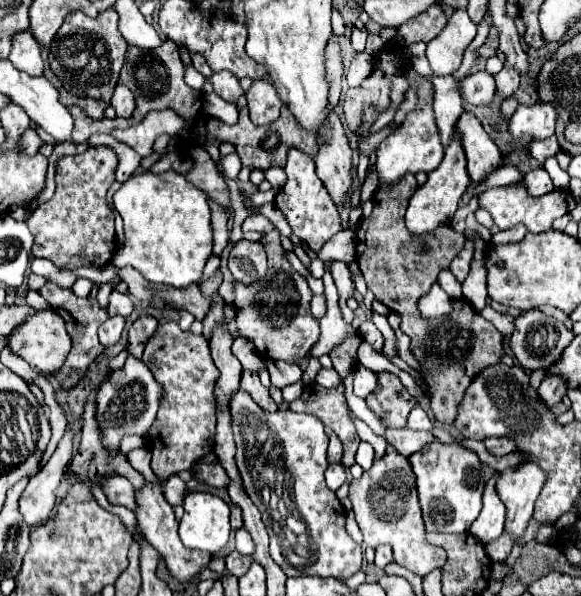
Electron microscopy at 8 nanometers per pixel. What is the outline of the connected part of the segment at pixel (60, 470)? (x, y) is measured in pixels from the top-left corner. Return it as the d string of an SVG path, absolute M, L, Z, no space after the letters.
M66 425L66 433L60 439L56 451L48 459L48 463L34 475L20 497L20 513L28 525L40 525L48 521L54 505L56 505L56 487L60 485L66 467L72 459L74 449L74 433L72 425Z

